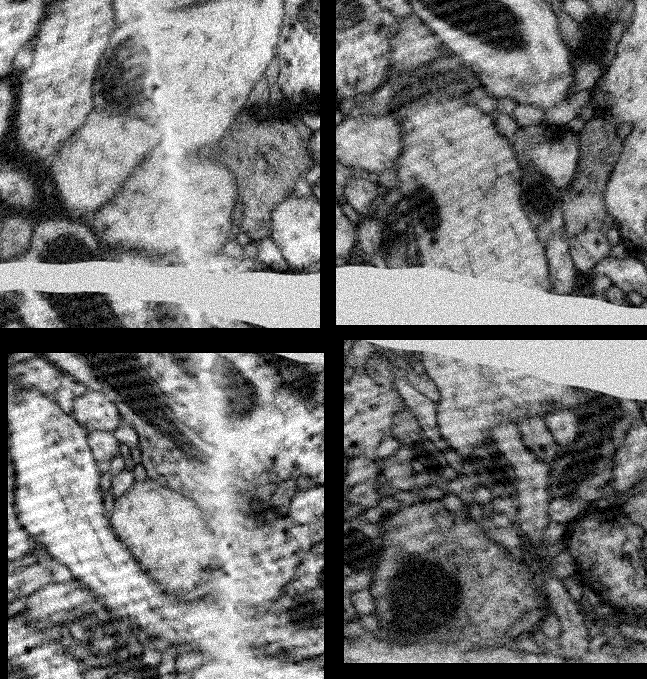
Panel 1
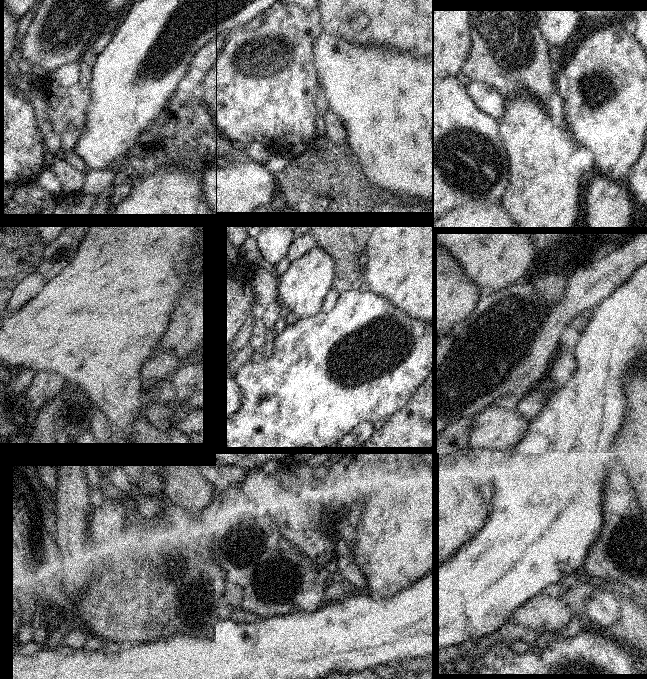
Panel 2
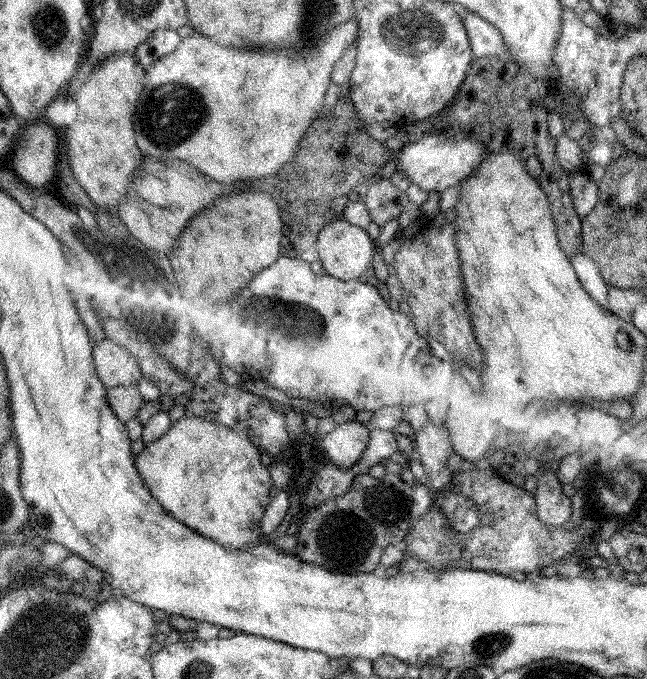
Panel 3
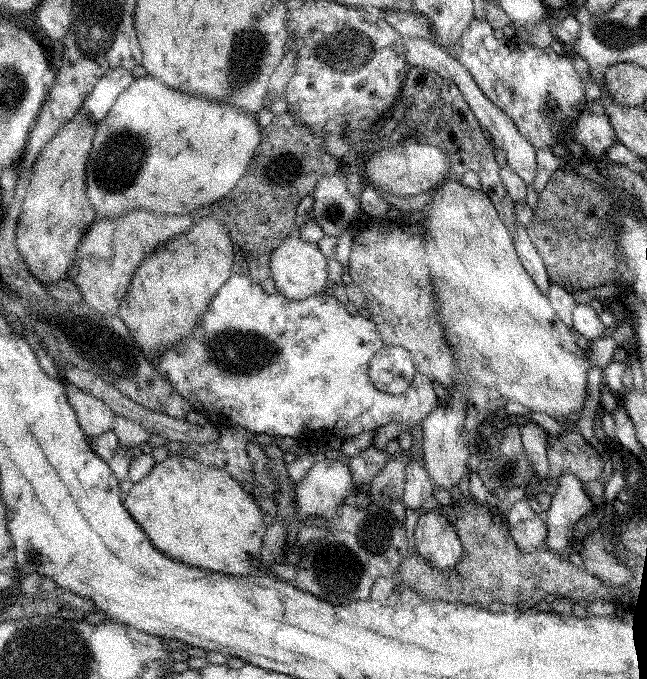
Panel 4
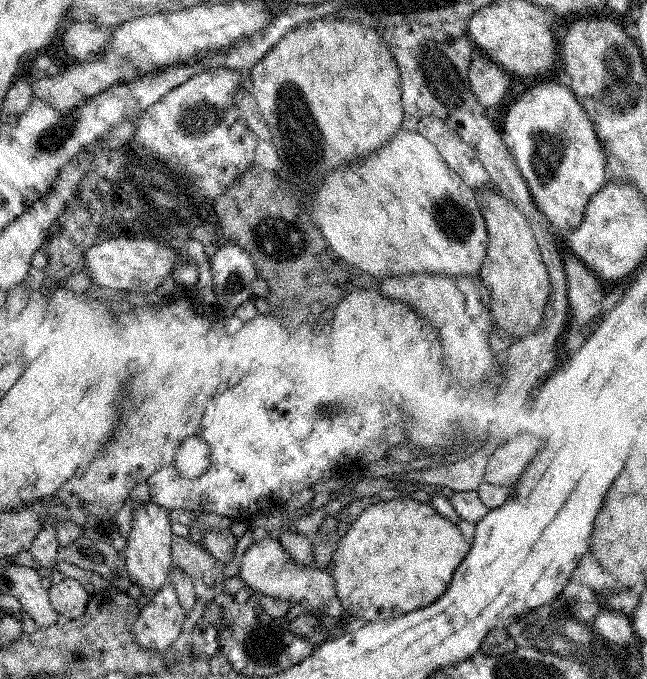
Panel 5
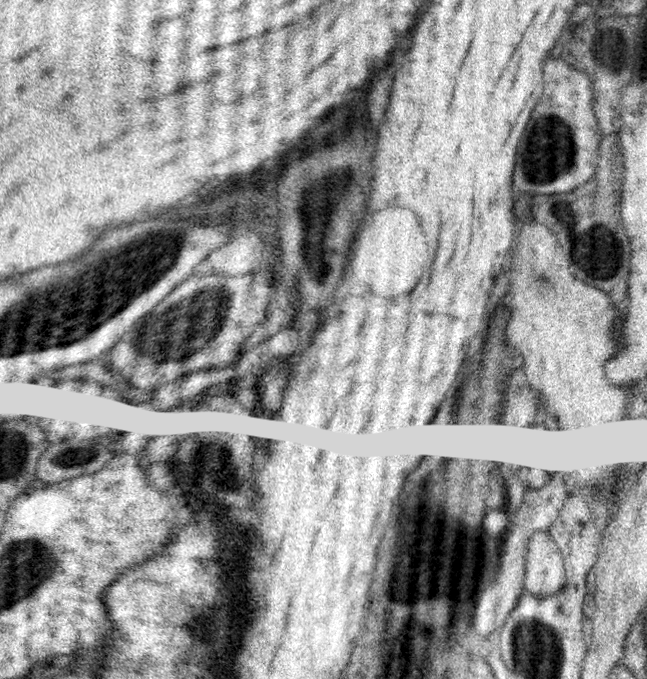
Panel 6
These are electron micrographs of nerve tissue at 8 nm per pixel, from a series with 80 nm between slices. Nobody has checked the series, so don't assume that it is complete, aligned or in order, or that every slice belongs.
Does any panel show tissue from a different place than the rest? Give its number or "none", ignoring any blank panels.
6

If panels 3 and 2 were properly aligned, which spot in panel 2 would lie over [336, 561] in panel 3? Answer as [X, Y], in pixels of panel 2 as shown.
[284, 601]

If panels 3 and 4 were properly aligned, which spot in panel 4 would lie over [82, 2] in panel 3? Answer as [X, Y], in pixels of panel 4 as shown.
[45, 47]

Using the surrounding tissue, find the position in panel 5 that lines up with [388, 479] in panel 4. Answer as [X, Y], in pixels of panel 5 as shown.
[208, 566]

